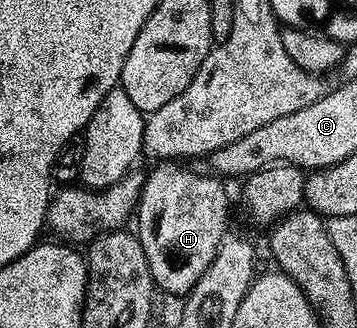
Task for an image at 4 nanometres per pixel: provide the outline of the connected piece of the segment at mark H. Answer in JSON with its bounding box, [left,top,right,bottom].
[137,159,229,295]

